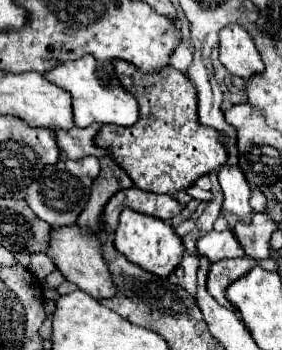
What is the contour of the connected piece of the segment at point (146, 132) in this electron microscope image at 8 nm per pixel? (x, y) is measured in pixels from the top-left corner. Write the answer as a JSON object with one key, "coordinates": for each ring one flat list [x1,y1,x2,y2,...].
{"coordinates":[[115,60,113,64,123,88,137,98,141,116,129,128,103,126,95,142,103,148,113,148,115,162,141,190,175,194,177,190,193,186,199,176,205,176,227,162,223,136,197,122,197,90,183,72,165,66,157,72,145,74,125,60]]}

